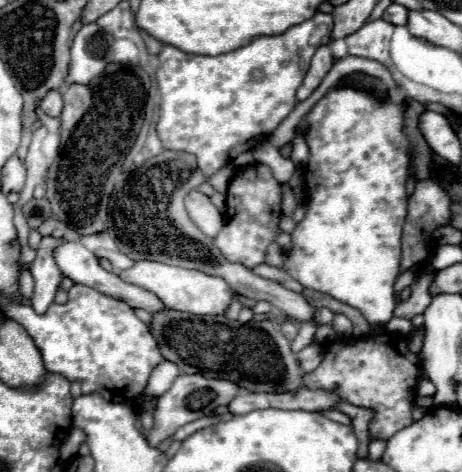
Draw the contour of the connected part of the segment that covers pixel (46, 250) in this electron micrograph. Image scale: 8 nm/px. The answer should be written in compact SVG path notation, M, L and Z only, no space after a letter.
M44 236L40 248L36 250L36 258L28 264L28 270L34 278L34 294L30 302L36 314L44 314L48 310L48 306L54 302L54 294L62 280L62 272L56 268L56 262L52 260L52 248L56 248L60 240L64 238Z

